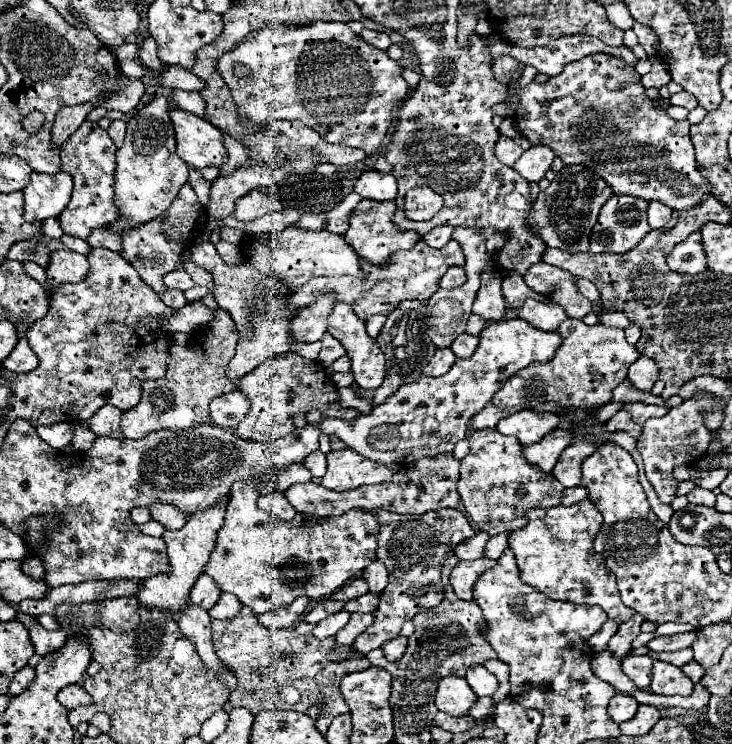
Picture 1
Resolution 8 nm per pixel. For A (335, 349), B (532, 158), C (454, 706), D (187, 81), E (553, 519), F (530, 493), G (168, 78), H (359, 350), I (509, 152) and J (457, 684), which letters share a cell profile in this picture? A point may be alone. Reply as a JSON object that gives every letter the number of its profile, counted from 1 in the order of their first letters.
{"A":1,"B":2,"C":3,"D":4,"E":5,"F":6,"G":4,"H":7,"I":8,"J":3}

